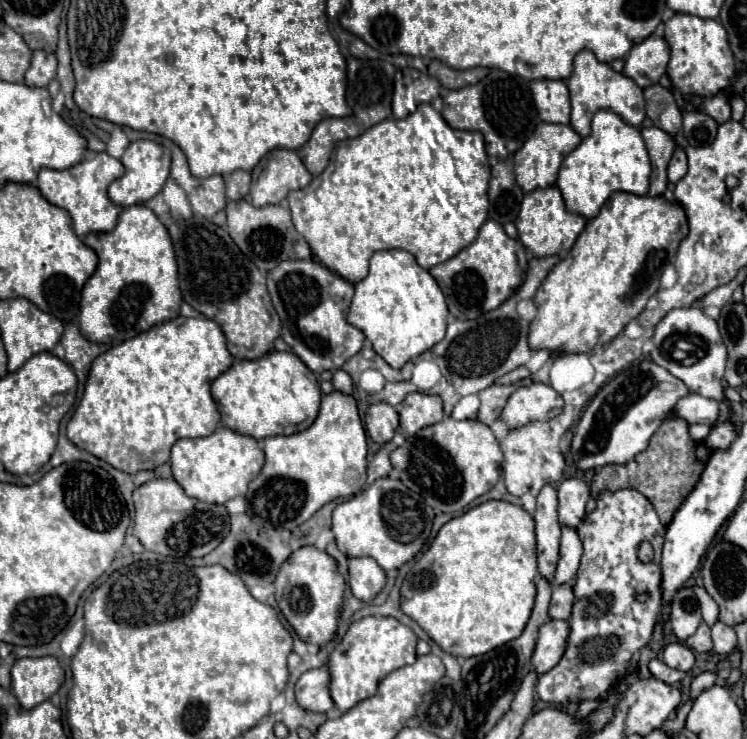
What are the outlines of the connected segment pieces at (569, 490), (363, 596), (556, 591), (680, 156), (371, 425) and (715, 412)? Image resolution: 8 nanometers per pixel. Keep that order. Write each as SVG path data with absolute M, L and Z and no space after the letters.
M567 478L557 486L559 498L559 522L563 526L577 528L585 516L585 504L589 500L589 488L583 480Z
M349 558L349 586L355 598L371 602L385 586L385 572L371 558Z
M567 582L567 584L561 584L561 586L553 586L553 598L551 598L551 606L549 606L551 618L567 620L571 616L573 602L575 602L573 582Z
M675 148L667 174L669 174L669 182L673 182L673 184L677 184L687 174L687 154L683 148Z
M379 402L369 406L367 414L365 414L365 426L367 426L367 434L371 436L373 442L377 444L385 444L393 438L397 426L399 426L399 414L395 412L393 406Z
M691 394L691 396L685 396L683 400L679 400L679 404L675 408L675 416L685 418L689 424L713 426L719 418L719 402L699 396L699 394Z

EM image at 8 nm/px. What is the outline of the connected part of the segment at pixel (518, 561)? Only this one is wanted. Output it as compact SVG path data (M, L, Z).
M489 500L449 520L401 586L401 610L451 656L481 656L515 640L535 604L535 524L515 504Z

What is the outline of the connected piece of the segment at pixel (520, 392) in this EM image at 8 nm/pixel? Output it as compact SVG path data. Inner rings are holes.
M533 382L529 386L517 388L509 396L505 408L501 410L499 420L503 420L509 430L515 430L533 420L541 420L541 422L551 420L559 416L561 410L563 410L561 394L557 394L547 384Z

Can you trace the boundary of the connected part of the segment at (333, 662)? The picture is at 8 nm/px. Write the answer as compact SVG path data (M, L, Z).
M369 616L359 622L353 622L343 640L331 652L327 662L327 668L331 672L329 690L335 706L345 714L361 700L371 698L377 690L377 684L387 674L415 662L417 658L415 644L417 644L415 632L409 626L401 624L397 618Z

